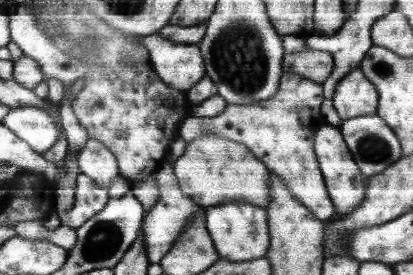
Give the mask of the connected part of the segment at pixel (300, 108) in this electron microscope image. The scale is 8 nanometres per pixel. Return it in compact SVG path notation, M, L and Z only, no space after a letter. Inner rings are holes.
M283 69L279 92L271 99L252 103L251 105L229 104L215 117L188 117L183 121L180 136L185 143L214 133L219 137L238 141L246 145L255 158L264 162L266 169L283 178L287 190L307 206L319 220L329 219L336 209L326 189L318 155L314 150L314 137L318 129L327 123L323 121L321 103L325 98L325 88L317 81L306 77L286 73Z

